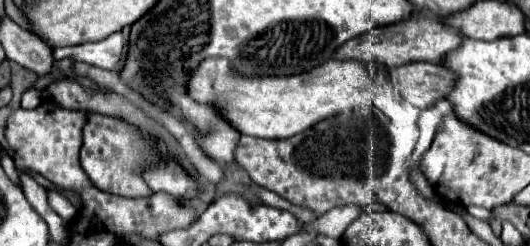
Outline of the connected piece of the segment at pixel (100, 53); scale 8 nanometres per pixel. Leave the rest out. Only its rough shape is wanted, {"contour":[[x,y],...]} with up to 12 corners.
{"contour":[[119,32],[99,42],[53,50],[99,68],[123,68],[125,42]]}

